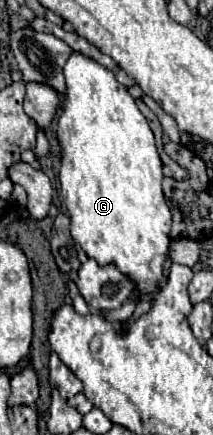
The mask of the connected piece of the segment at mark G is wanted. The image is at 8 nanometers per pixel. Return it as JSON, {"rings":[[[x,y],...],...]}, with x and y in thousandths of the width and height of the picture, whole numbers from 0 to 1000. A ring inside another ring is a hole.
{"rings":[[[338,117],[300,149],[300,177],[310,209],[291,214],[291,264],[263,310],[291,338],[282,444],[338,503],[338,549],[469,609],[535,605],[638,651],[638,674],[695,678],[732,669],[732,646],[761,637],[808,513],[808,490],[761,444],[761,370],[723,329],[723,306],[601,214],[601,200],[554,191],[535,168],[432,131]]]}

